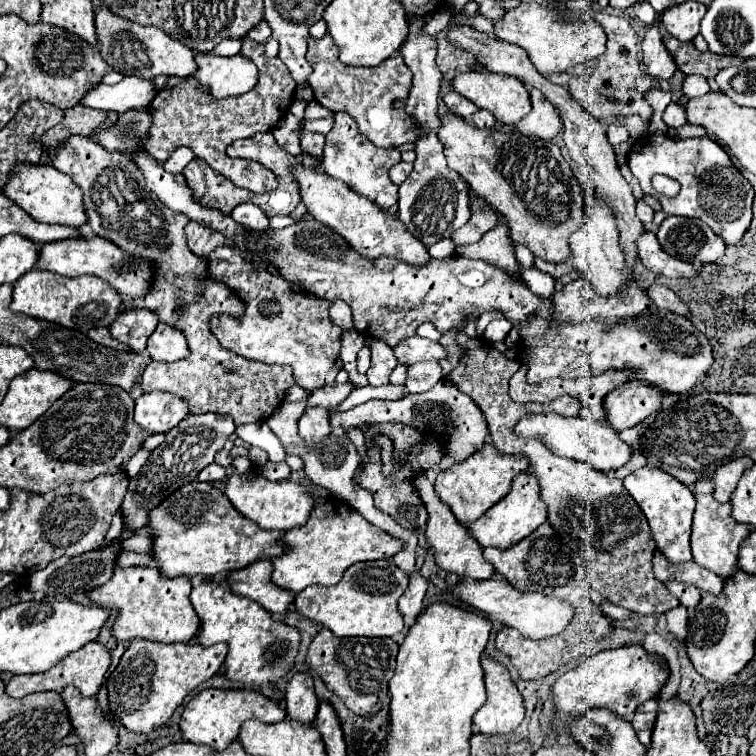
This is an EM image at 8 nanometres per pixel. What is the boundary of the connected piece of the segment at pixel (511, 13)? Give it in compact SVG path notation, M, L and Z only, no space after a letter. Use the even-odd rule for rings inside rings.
M519 3L515 9L509 9L503 19L495 23L493 31L497 39L523 47L531 63L543 75L569 71L575 65L591 61L605 51L605 33L597 23L591 23L591 19L585 19L583 23L565 23L537 3Z

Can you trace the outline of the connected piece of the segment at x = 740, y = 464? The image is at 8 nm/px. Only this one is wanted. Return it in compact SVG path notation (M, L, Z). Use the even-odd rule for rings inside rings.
M739 457L739 459L733 459L731 463L719 467L719 471L715 471L713 483L715 483L715 499L719 503L729 503L731 501L731 493L735 491L741 475L751 465L753 465L753 461L749 457Z

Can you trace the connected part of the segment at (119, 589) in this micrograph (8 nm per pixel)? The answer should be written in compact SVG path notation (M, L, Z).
M117 567L113 577L87 593L89 601L99 607L117 607L117 617L111 635L119 641L151 639L157 643L187 643L195 637L199 617L189 601L191 581L189 577L163 579L157 567Z

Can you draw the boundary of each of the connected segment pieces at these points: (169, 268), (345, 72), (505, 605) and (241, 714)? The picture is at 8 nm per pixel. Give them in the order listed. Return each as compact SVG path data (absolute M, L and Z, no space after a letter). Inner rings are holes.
M71 135L67 141L63 141L55 147L55 155L53 155L51 163L55 169L67 173L75 181L75 185L83 191L85 215L87 215L87 223L91 225L93 233L103 237L103 239L109 239L111 243L115 243L117 247L121 247L129 255L147 259L155 267L153 283L151 283L147 295L143 297L143 305L145 305L145 309L157 313L161 323L183 331L185 339L189 341L191 355L187 359L183 359L179 363L168 364L152 360L143 369L143 375L141 375L143 391L147 391L147 393L149 391L167 391L171 395L177 395L189 405L189 413L193 413L193 415L195 413L209 413L209 411L219 413L219 415L229 415L235 421L235 425L267 421L281 407L281 403L285 399L285 391L295 385L295 379L293 379L289 367L251 361L251 359L239 357L233 351L227 351L219 345L217 337L213 335L213 331L209 327L209 321L217 315L223 315L223 313L239 319L245 315L245 303L225 283L209 279L207 277L207 261L199 259L197 255L193 255L187 249L183 227L189 223L189 219L185 215L179 215L179 213L163 207L163 203L159 203L155 199L153 191L149 191L145 187L143 173L131 157L111 153L111 151L103 151L103 147L99 147L91 137ZM197 293L201 293L201 301L195 299Z
M327 33L323 39L309 37L307 59L313 67L309 85L313 89L315 101L319 101L323 107L329 107L331 111L349 113L357 121L359 131L369 137L371 143L377 147L397 147L417 139L415 123L405 113L413 73L407 69L401 57L389 57L377 67L351 67L339 61L337 45Z
M499 575L491 577L491 579L483 579L483 581L461 579L453 587L449 587L447 591L451 595L455 595L457 599L461 599L463 603L471 605L473 609L481 611L489 619L495 619L507 627L517 629L527 639L545 639L545 637L557 635L567 627L567 623L573 617L573 611L567 603L563 603L555 597L539 595L539 593L519 593Z
M205 689L195 695L183 709L179 729L183 741L209 745L215 751L225 751L231 741L235 741L239 727L245 719L259 719L261 723L279 723L285 719L285 711L281 705L263 697L255 691L223 691L223 689Z

